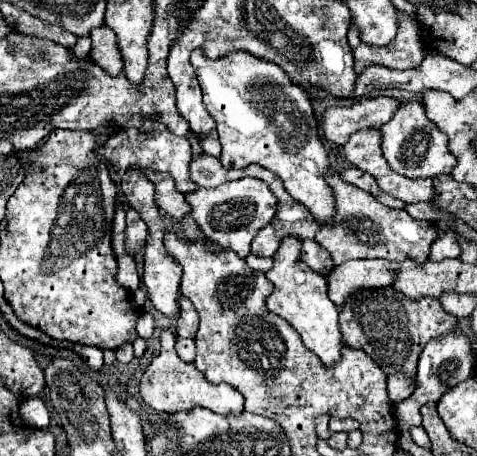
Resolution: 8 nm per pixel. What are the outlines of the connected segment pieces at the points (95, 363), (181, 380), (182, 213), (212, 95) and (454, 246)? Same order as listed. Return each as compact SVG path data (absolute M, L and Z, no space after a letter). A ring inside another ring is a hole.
M81 346L75 354L81 356L81 358L85 360L85 364L87 364L91 370L101 370L101 368L103 368L103 352L99 352L99 348Z
M165 330L161 334L161 352L157 358L153 358L153 362L145 370L139 386L141 386L139 394L141 394L143 402L149 404L157 412L187 412L195 406L209 408L223 416L243 412L243 396L235 388L231 388L229 384L215 386L215 384L207 382L193 364L187 364L177 356L175 334L171 330Z
M149 170L145 172L145 176L155 184L155 204L159 206L159 212L171 216L171 220L175 222L181 222L191 212L191 206L187 204L185 196L177 192L173 178L169 174L149 172Z
M195 48L191 52L191 66L203 90L203 104L217 124L221 164L225 168L259 164L275 172L283 180L285 190L307 206L315 220L327 224L335 216L335 200L323 178L329 170L329 160L319 140L309 94L295 84L283 68L243 50L211 60L203 48Z
M447 232L443 238L435 240L433 246L431 246L431 254L429 254L429 260L445 260L445 258L458 258L461 252L459 244L457 244L457 238L453 232Z

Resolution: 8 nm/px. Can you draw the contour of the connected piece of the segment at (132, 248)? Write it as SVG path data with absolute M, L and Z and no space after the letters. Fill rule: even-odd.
M135 210L127 212L127 250L131 254L139 254L145 246L145 238L147 238L147 226L145 222L139 218L139 214Z

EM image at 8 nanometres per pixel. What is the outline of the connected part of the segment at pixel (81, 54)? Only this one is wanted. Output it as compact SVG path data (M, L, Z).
M89 37L78 38L75 47L71 50L73 58L77 60L87 60L91 50L91 39Z

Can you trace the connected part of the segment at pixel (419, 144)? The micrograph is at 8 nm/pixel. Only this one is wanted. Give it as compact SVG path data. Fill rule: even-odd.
M403 102L395 116L379 128L383 156L391 170L407 178L435 178L441 174L451 174L457 160L447 148L447 136L435 128L425 116L425 108L417 102Z

